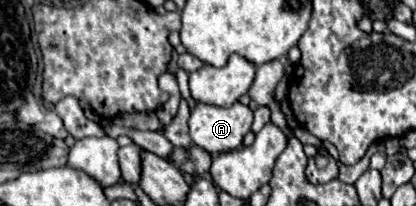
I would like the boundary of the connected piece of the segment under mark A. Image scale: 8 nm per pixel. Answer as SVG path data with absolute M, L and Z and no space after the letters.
M198 103L188 121L192 143L212 155L234 151L250 131L252 119L254 111L242 103L234 103L232 107Z

